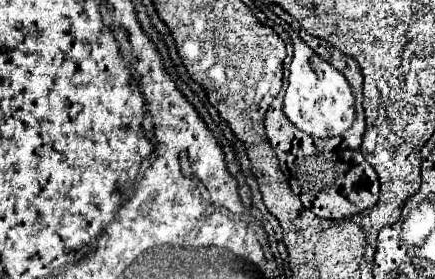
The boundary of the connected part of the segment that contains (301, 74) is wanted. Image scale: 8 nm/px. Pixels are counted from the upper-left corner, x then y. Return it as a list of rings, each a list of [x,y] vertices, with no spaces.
[[[287,27],[287,33],[293,43],[293,61],[289,69],[289,87],[283,97],[283,113],[285,117],[307,135],[313,137],[337,137],[343,131],[347,131],[355,119],[355,107],[353,107],[353,93],[347,83],[347,79],[327,61],[323,61],[319,55],[315,55],[303,39]]]

